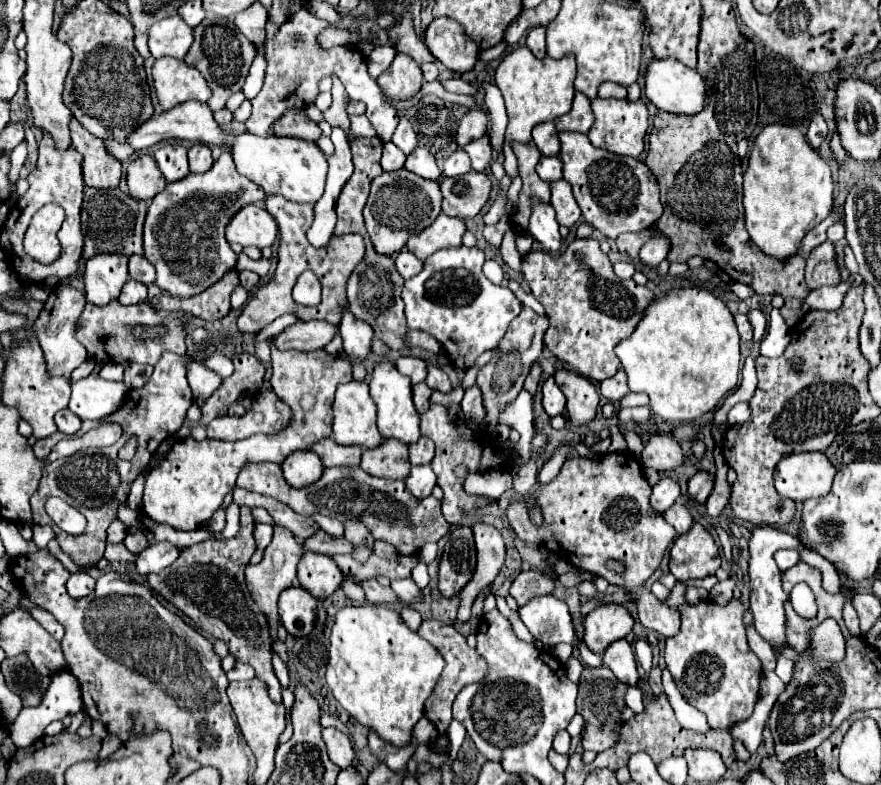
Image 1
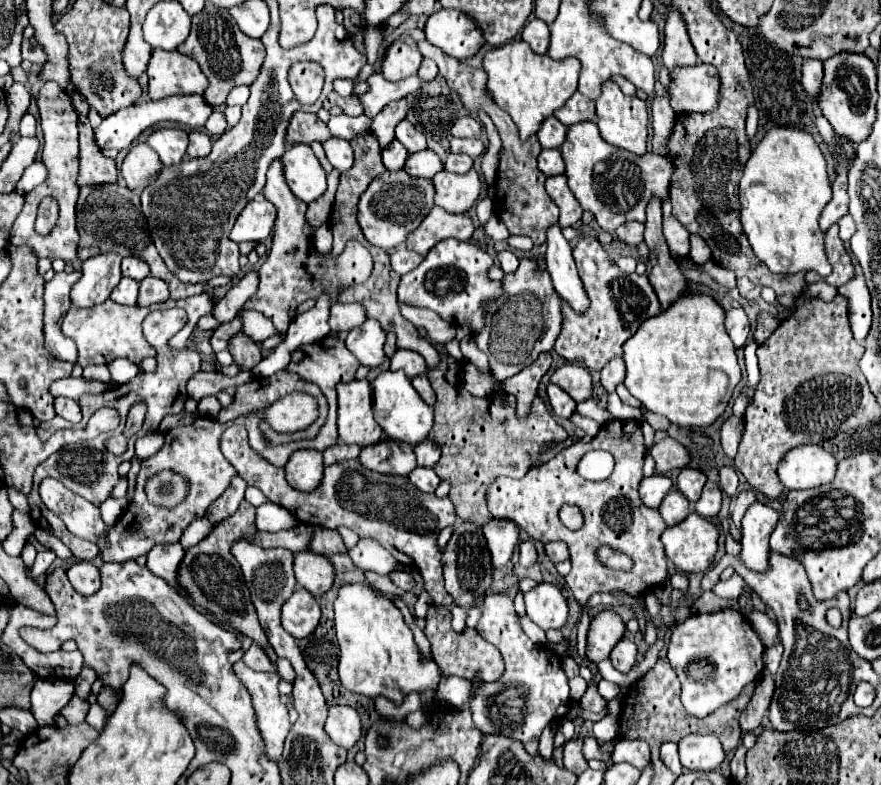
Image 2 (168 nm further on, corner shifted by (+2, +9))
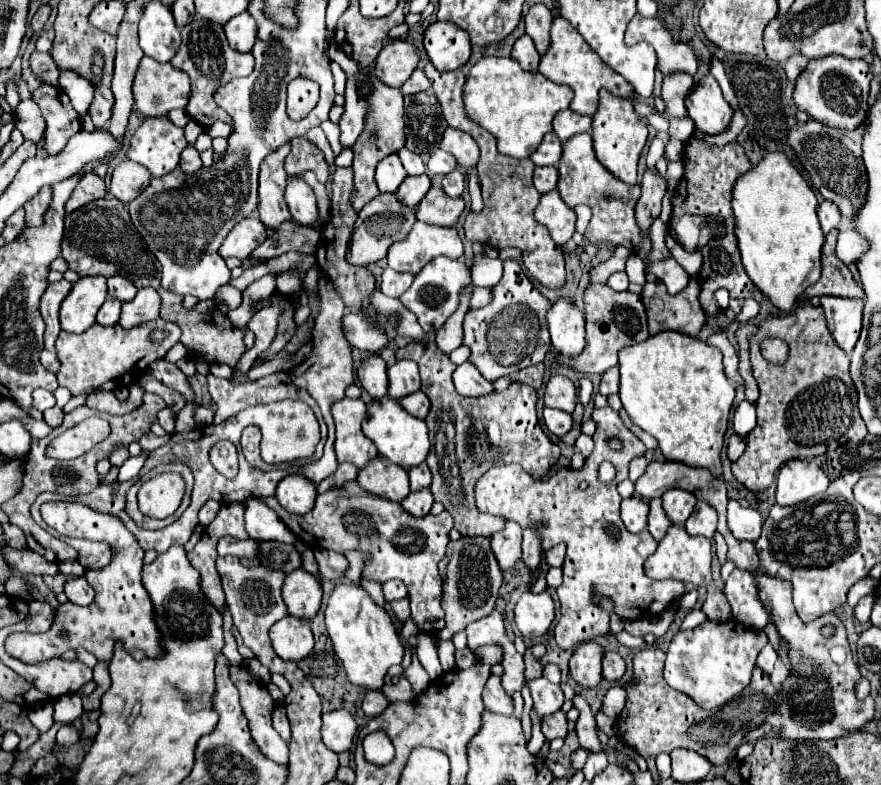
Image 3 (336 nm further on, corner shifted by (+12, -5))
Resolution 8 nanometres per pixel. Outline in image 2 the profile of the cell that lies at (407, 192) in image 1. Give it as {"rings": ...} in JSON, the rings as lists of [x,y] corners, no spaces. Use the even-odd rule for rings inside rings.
{"rings":[[[400,169],[398,173],[384,171],[368,185],[366,193],[362,193],[360,197],[358,223],[364,231],[364,237],[372,245],[386,251],[398,247],[406,241],[408,233],[412,233],[422,223],[426,213],[430,213],[430,209],[434,207],[434,195],[436,193],[432,181],[426,181],[422,177],[410,177],[404,169]]]}

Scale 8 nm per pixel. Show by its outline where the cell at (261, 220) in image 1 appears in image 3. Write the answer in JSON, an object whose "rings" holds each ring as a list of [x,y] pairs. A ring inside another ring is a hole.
{"rings":[[[246,217],[240,223],[236,223],[236,227],[226,235],[218,253],[224,259],[238,257],[238,259],[246,261],[246,259],[250,259],[252,251],[266,241],[266,237],[268,237],[268,233],[266,233],[264,223],[256,217]]]}

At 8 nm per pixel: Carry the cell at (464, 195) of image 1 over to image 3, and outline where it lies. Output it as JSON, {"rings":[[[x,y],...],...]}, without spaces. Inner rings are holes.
{"rings":[[[430,189],[426,197],[416,207],[416,219],[430,223],[430,225],[442,225],[442,227],[454,227],[464,211],[462,199],[448,197],[442,189]]]}

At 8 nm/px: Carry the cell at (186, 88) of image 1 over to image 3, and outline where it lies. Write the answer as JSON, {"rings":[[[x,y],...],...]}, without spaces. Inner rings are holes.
{"rings":[[[142,57],[134,79],[134,107],[142,115],[158,117],[166,115],[172,109],[184,109],[188,97],[190,97],[190,79],[188,75],[184,75],[184,71],[172,67],[170,63],[160,63],[152,57]]]}

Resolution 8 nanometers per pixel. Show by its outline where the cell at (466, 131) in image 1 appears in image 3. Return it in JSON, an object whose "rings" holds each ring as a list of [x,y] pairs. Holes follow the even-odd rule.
{"rings":[[[448,127],[444,131],[440,149],[454,155],[454,159],[456,159],[456,163],[458,163],[458,167],[462,171],[470,171],[478,163],[478,145],[476,145],[476,141],[468,133],[464,133],[460,129]]]}

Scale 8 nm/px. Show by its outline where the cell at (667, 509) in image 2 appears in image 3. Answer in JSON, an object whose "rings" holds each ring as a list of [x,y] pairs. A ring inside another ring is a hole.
{"rings":[[[652,499],[652,501],[650,501],[650,513],[648,513],[648,531],[650,531],[650,535],[652,535],[656,541],[660,541],[660,539],[666,535],[666,531],[668,531],[670,525],[672,525],[672,523],[670,523],[670,519],[664,515],[662,501],[660,501],[660,499]]]}

